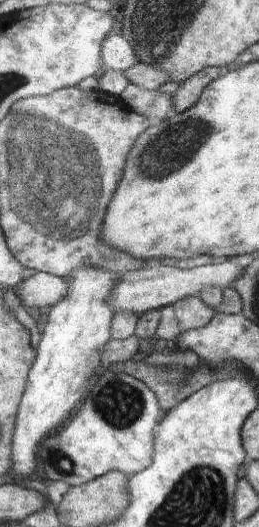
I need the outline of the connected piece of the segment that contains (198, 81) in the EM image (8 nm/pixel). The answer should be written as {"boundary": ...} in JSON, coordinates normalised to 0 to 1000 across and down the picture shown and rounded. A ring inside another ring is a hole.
{"boundary":[[[815,125],[780,133],[768,140],[749,140],[745,148],[730,148],[695,159],[687,171],[664,180],[676,203],[672,213],[722,211],[749,201],[788,175],[788,169],[842,146],[876,139],[873,129],[834,129]]]}

